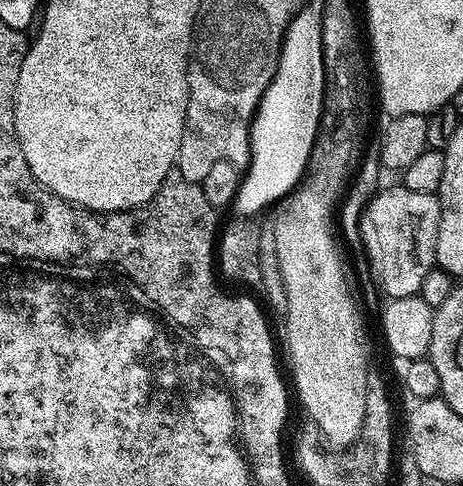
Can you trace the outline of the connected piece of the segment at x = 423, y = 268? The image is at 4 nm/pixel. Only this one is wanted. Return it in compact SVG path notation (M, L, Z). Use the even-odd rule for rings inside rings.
M396 185L383 187L370 196L365 210L358 216L357 226L363 247L367 250L371 275L376 285L387 294L388 300L418 295L421 281L425 281L427 274L436 266L438 224L438 194L413 193L413 189Z

